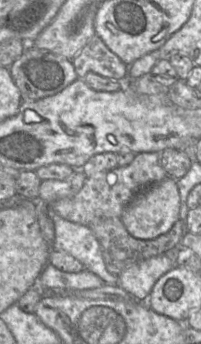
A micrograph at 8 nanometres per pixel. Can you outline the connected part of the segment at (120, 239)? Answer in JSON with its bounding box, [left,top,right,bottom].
[89,217,185,276]

